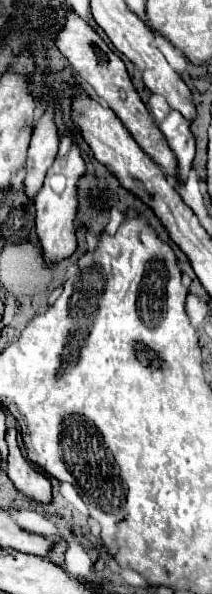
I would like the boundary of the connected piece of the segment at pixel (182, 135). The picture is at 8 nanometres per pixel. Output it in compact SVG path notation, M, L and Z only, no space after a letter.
M170 111L170 115L160 125L160 131L168 147L176 155L176 163L178 163L176 181L178 185L184 185L192 169L192 159L194 159L194 137L190 133L190 121L186 121L178 111Z

